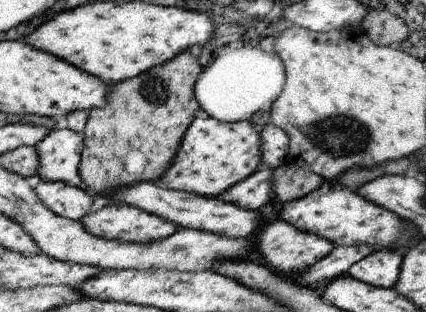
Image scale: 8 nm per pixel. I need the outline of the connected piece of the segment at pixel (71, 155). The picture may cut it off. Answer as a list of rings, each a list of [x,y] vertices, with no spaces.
[[[65,126],[51,130],[33,148],[39,156],[37,176],[41,182],[63,182],[73,188],[83,190],[83,180],[79,176],[83,134],[67,130]]]

